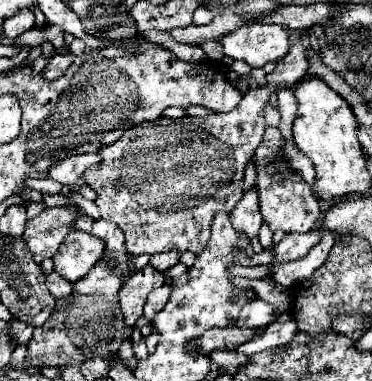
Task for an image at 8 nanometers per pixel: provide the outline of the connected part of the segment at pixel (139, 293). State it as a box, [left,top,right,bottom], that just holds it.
[119,264,165,326]

